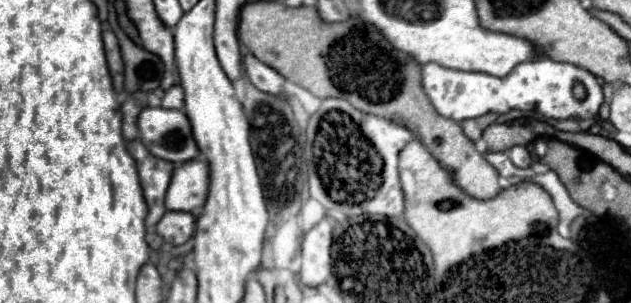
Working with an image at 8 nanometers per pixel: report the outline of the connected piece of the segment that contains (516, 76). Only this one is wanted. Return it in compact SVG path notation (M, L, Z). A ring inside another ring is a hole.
M553 59L521 63L517 65L515 71L511 71L503 79L487 73L467 73L467 71L447 69L437 63L427 63L423 65L423 87L437 113L453 121L475 119L489 111L507 113L511 109L537 111L545 117L555 117L555 119L569 119L569 117L591 119L597 115L599 105L603 103L601 85L597 83L593 73L589 73L583 67L571 63L559 63ZM575 83L583 83L587 91L587 97L583 101L579 101L573 95Z

